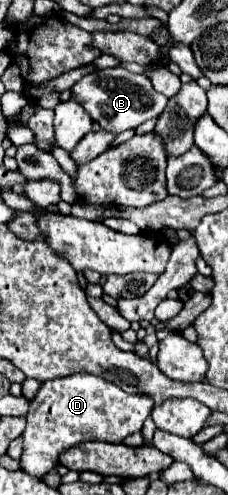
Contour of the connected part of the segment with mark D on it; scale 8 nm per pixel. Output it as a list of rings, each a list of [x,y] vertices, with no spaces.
[[[76,374],[46,380],[38,394],[30,400],[28,424],[22,432],[24,450],[20,456],[22,472],[32,478],[42,478],[60,464],[60,454],[84,442],[102,440],[120,444],[134,432],[142,430],[144,420],[152,412],[152,400],[146,396],[130,396],[112,382],[92,374]]]

